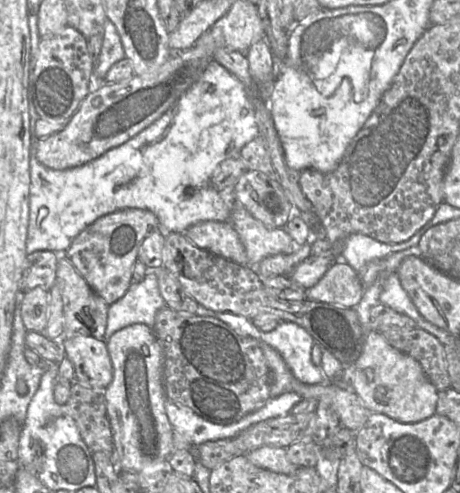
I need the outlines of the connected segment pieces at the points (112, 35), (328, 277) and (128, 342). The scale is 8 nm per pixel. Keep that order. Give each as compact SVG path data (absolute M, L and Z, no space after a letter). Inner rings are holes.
M107 19L103 26L103 42L93 70L95 85L103 82L110 67L125 58L120 36L114 24Z
M336 259L320 281L306 289L306 299L354 308L361 300L363 286L358 273L345 261Z
M141 323L115 332L108 340L107 348L113 366L113 379L104 391L114 442L115 462L119 470L139 473L146 467L168 461L174 451L174 430L165 410L163 353L153 329Z

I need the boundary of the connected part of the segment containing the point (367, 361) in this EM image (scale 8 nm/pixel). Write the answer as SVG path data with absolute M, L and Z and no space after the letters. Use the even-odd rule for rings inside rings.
M367 330L361 355L352 366L345 366L342 378L334 382L353 390L371 413L382 413L401 423L420 422L436 413L438 390L421 364L392 347L376 330Z

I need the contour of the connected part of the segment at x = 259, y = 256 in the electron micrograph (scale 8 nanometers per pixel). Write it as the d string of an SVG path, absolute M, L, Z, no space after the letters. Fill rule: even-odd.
M234 199L231 201L229 222L245 247L249 267L256 267L269 256L292 254L301 247L291 238L285 228L265 226Z

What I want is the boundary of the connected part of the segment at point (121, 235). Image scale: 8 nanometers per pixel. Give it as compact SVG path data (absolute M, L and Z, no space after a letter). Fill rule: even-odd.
M128 208L107 214L87 226L60 256L66 256L93 291L108 305L121 299L133 282L133 267L139 248L153 231L162 229L150 210Z

